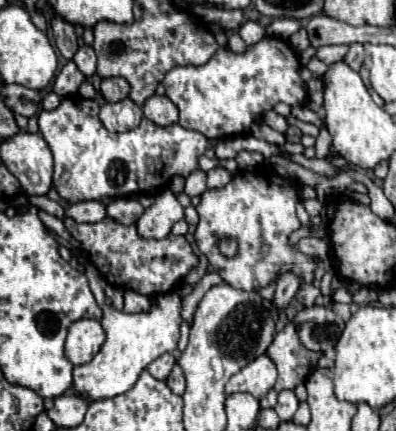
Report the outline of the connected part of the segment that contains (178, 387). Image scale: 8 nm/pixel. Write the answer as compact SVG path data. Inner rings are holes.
M174 365L174 369L172 369L170 377L166 379L166 383L168 383L168 387L170 387L176 395L182 395L182 393L184 393L186 381L184 381L184 373L182 373L182 369L180 369L178 365Z

